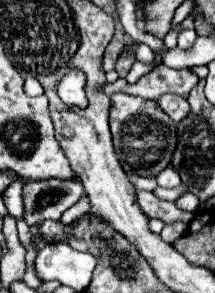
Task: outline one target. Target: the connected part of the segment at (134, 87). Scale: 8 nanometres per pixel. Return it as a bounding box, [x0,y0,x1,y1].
[107,64,197,100]

